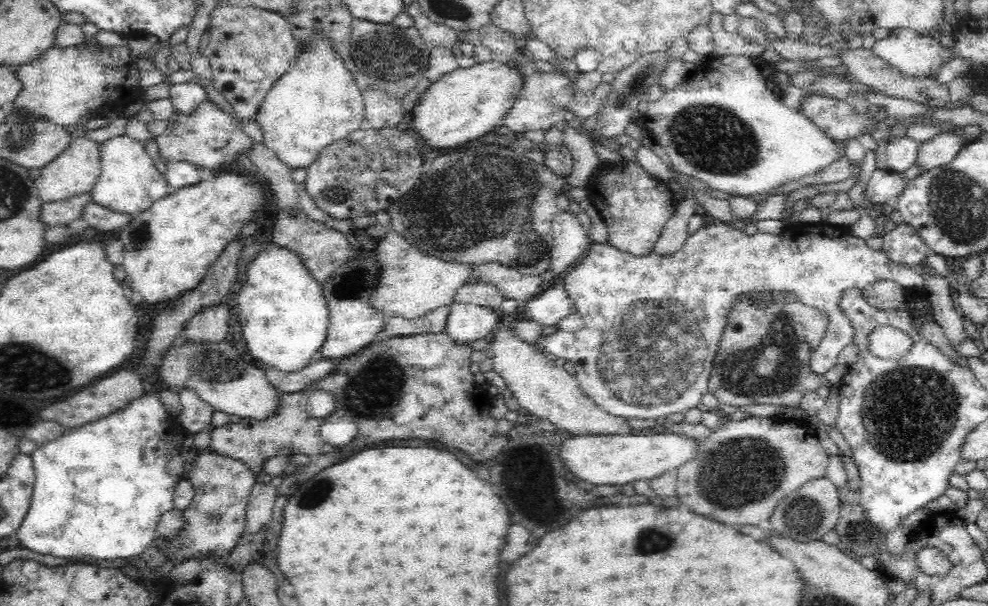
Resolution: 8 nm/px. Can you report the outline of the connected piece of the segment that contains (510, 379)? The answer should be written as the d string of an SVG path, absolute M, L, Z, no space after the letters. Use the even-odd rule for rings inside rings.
M512 331L495 334L492 344L493 371L504 379L507 387L513 390L519 406L526 408L556 428L569 434L625 434L632 428L624 417L607 413L594 404L578 386L576 379L564 368L558 368L554 359L548 357L535 346L528 345L514 337Z

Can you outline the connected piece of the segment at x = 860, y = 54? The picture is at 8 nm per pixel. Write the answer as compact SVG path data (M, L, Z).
M871 49L844 50L840 54L843 64L849 69L850 79L864 86L869 86L873 92L886 95L890 98L910 100L932 109L942 109L951 100L953 93L949 90L948 82L940 82L936 77L916 75L904 75L903 72L888 64L883 58L876 56Z

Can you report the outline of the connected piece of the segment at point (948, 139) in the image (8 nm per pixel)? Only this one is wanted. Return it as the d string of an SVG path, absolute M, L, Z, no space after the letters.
M959 129L939 134L932 140L919 145L916 164L921 166L924 171L948 164L957 157L961 148L968 143L970 141L964 137Z

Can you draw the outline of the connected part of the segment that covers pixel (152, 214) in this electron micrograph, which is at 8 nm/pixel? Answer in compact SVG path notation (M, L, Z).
M226 172L216 176L214 181L201 180L198 184L184 187L174 192L171 191L166 196L153 202L148 210L132 216L130 222L125 225L126 228L122 228L122 232L120 232L120 236L118 236L118 238L120 238L123 255L123 262L119 266L120 270L124 268L124 276L126 276L124 280L126 280L128 288L130 288L134 294L138 294L138 296L142 298L142 304L144 304L144 306L150 306L150 308L153 308L156 304L166 305L168 302L172 303L173 298L180 298L184 296L184 294L194 290L207 274L207 269L219 258L219 254L226 249L226 246L235 238L235 235L241 234L243 224L255 218L254 214L257 215L257 211L263 205L264 196L265 193L262 185L252 182L250 178Z

